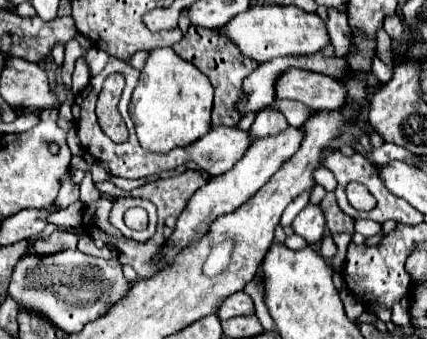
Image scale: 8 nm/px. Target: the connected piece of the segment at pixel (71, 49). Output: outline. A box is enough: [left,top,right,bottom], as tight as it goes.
[61,39,85,95]

